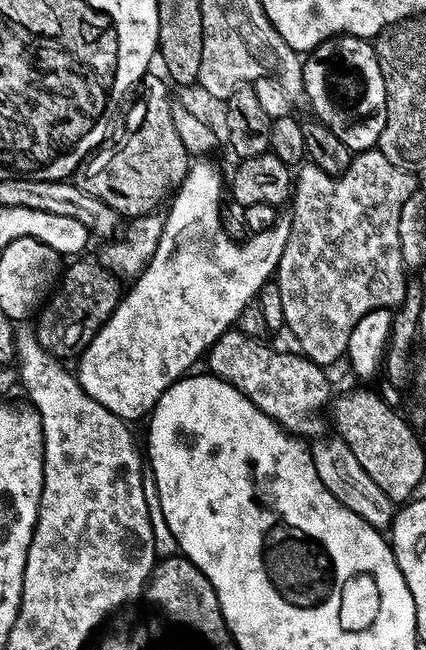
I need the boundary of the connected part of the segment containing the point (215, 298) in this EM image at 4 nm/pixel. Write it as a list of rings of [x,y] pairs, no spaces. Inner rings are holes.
[[[196,158],[189,163],[188,173],[175,189],[172,205],[171,200],[167,205],[158,246],[143,272],[135,277],[133,284],[136,285],[123,293],[115,312],[79,353],[80,365],[74,368],[74,375],[86,394],[97,397],[107,408],[128,408],[129,421],[147,417],[169,384],[181,379],[191,369],[188,367],[235,325],[244,307],[257,299],[261,286],[275,277],[282,251],[289,241],[292,220],[286,214],[279,215],[266,230],[251,233],[243,242],[229,238],[219,221],[220,172],[214,161],[202,159],[206,158]]]

